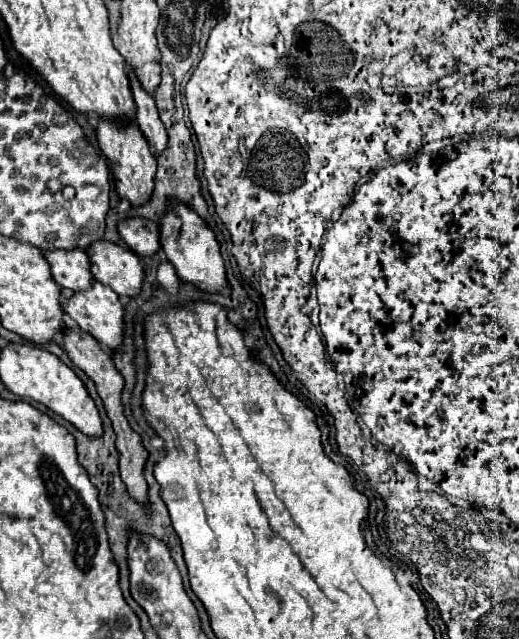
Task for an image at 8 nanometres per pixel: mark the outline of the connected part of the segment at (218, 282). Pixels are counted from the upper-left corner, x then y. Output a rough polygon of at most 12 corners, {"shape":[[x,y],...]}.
{"shape":[[186,205],[160,223],[160,245],[178,277],[230,295],[220,245]]}

